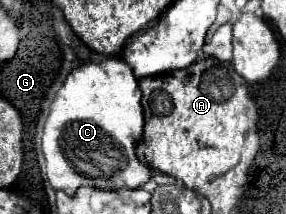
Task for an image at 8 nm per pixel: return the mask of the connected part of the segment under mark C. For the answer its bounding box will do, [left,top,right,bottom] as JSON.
[42,58,150,194]

